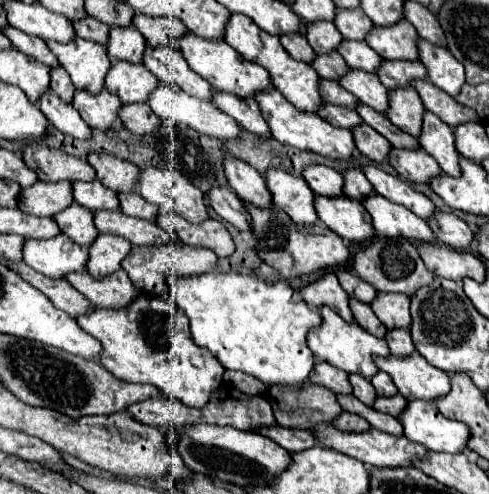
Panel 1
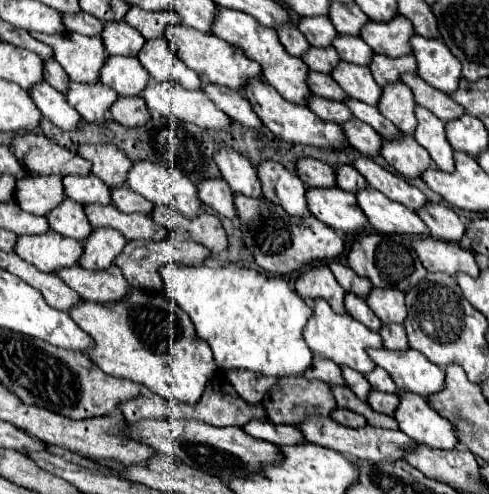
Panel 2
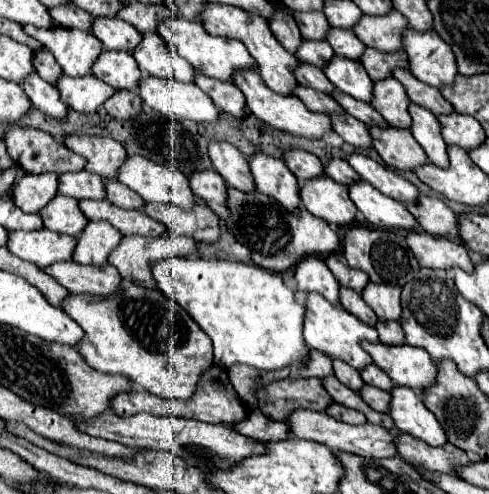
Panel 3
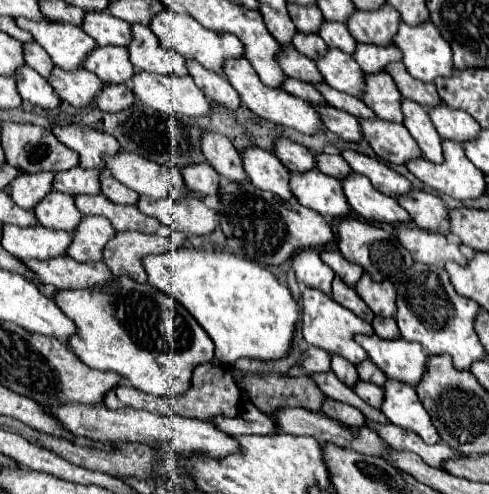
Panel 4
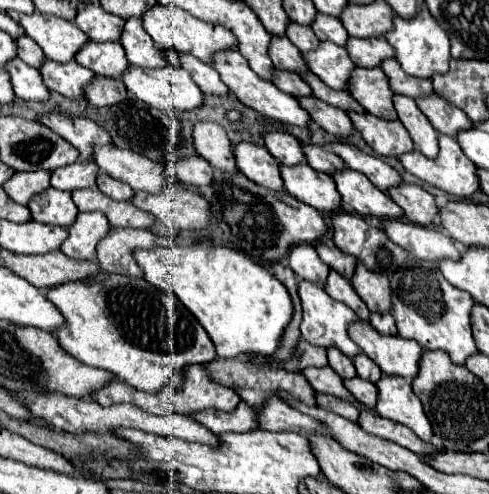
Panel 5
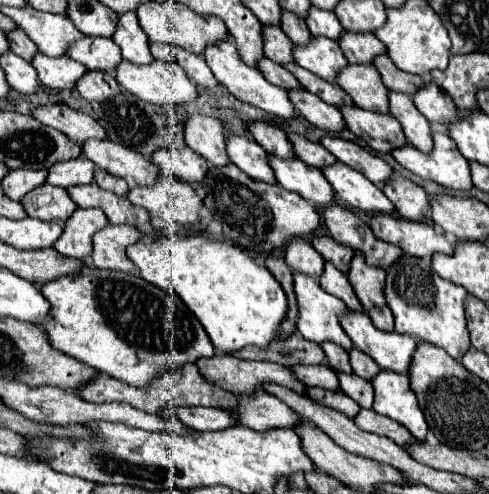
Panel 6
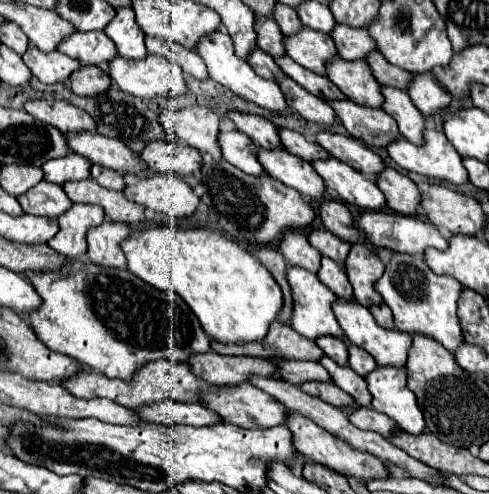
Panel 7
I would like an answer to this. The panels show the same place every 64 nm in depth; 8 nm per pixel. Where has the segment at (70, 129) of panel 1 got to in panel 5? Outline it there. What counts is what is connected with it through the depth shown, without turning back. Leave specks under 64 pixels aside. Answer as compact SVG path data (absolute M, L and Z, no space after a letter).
M16 58L12 64L8 64L8 72L12 76L12 86L18 98L36 100L36 102L50 100L50 90L44 86L42 76L36 68L28 68L28 64Z

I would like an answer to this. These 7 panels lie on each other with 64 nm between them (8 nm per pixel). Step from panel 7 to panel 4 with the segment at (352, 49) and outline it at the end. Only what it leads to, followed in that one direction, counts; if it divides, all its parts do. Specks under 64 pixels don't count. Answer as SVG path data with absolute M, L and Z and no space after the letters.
M360 44L356 48L356 62L360 68L364 68L366 74L378 74L384 72L384 68L392 62L402 60L402 52L395 45L392 46L374 46L374 44Z

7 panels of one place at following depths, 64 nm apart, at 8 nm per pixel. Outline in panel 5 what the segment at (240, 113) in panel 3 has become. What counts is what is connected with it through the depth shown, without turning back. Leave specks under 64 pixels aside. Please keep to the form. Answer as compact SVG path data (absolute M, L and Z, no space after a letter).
M180 56L180 62L182 62L182 68L192 76L192 80L198 84L198 88L204 92L204 94L214 94L214 96L226 96L230 94L230 88L220 80L218 72L196 60L194 56Z

